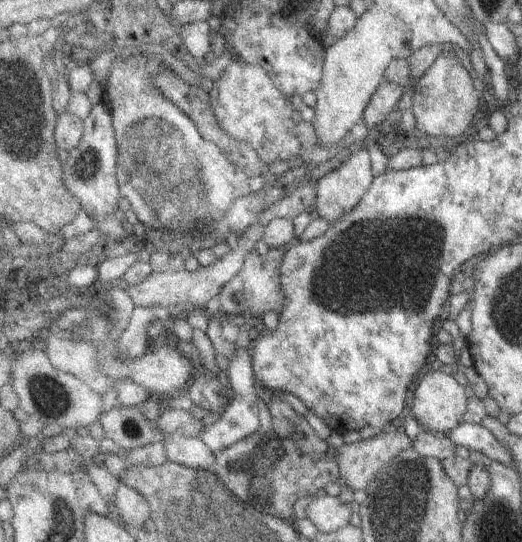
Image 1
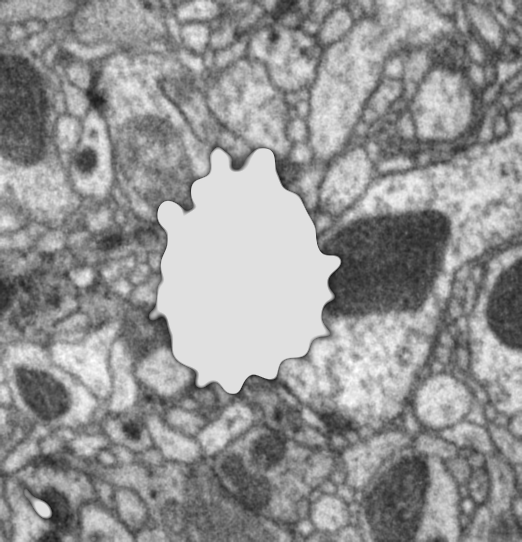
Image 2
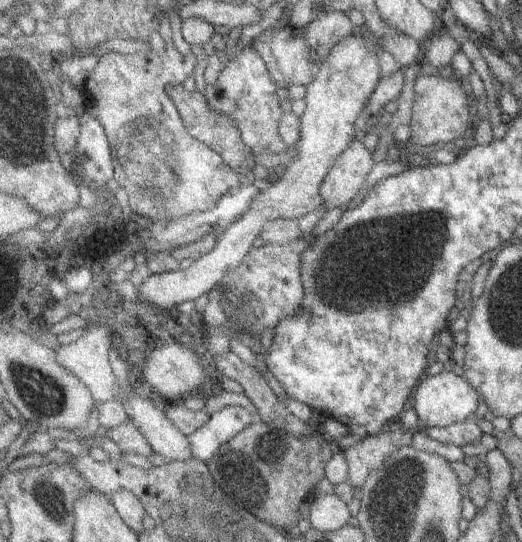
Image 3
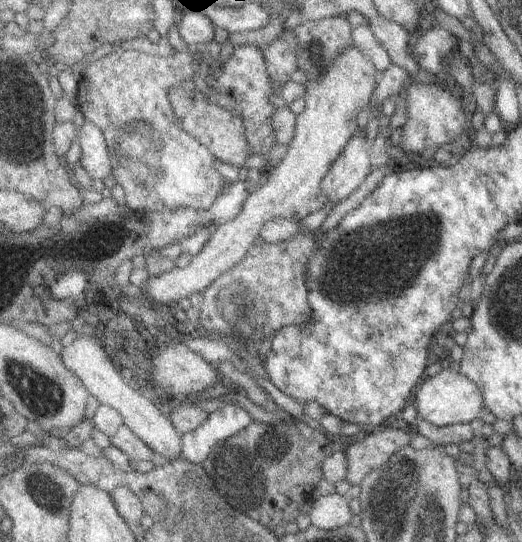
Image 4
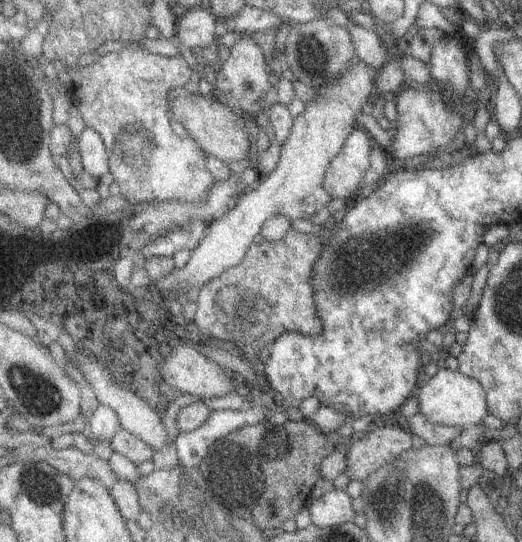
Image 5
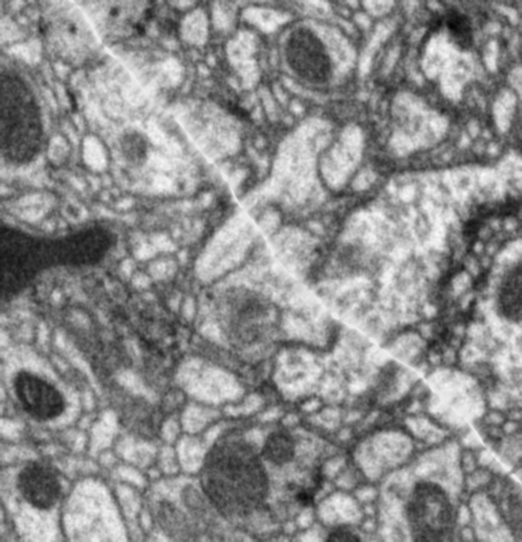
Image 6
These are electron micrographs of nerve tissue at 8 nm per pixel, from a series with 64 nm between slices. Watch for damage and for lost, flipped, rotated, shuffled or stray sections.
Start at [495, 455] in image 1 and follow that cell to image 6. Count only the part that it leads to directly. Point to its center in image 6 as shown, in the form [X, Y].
[419, 425]

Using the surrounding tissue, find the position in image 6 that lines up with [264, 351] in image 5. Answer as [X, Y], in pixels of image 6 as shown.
[267, 354]

